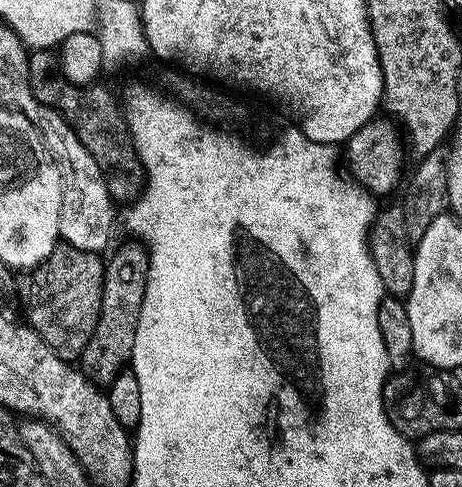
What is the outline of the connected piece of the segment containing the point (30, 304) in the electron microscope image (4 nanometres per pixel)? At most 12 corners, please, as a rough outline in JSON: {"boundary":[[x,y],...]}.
{"boundary":[[65,244],[21,275],[25,321],[65,362],[100,316],[103,259]]}

